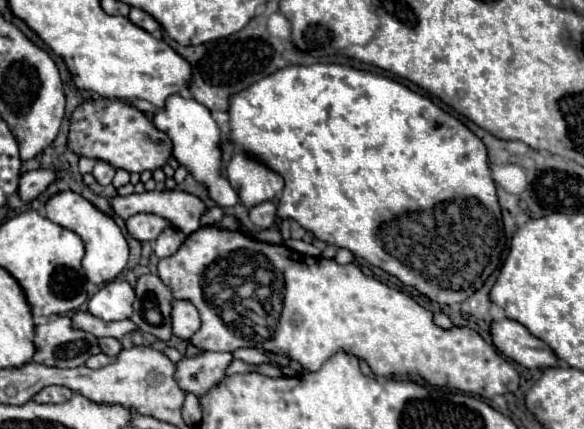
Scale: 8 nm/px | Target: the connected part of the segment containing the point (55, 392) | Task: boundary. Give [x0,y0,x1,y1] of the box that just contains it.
[34,386,72,404]

